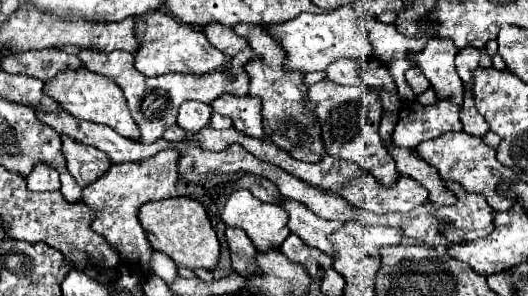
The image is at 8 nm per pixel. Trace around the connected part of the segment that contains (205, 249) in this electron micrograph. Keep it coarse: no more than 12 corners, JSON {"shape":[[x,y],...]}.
{"shape":[[191,197],[149,201],[139,221],[177,267],[213,269],[219,241]]}

